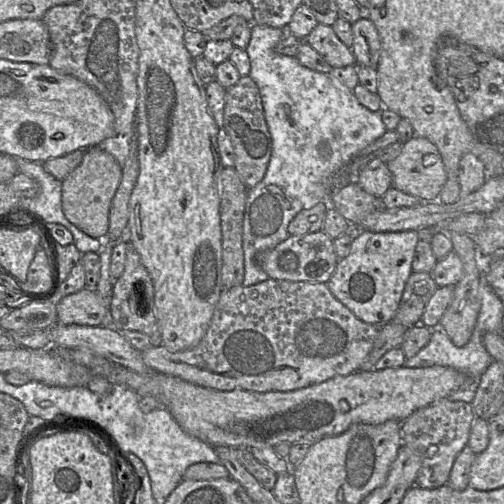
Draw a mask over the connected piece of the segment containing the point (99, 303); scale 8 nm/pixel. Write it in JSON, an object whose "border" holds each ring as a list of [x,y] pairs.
{"border":[[[83,288],[56,300],[57,324],[114,328],[109,318],[109,299]]]}

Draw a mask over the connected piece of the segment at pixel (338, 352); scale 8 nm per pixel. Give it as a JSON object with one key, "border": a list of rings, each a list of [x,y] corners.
{"border":[[[269,278],[252,286],[241,285],[223,289],[206,334],[194,348],[172,352],[160,345],[140,352],[144,363],[155,371],[204,388],[259,393],[287,392],[358,371],[374,347],[380,326],[365,323],[357,318],[334,297],[327,283]]]}

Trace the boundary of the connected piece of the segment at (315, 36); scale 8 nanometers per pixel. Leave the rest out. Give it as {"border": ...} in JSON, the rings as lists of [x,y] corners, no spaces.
{"border":[[[317,23],[303,41],[318,52],[332,68],[356,65],[351,48],[341,42],[331,26]]]}

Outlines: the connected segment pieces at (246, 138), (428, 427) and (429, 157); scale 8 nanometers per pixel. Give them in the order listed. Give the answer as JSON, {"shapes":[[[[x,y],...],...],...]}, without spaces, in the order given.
{"shapes":[[[[248,75],[240,76],[233,86],[226,89],[224,98],[223,128],[233,146],[234,169],[247,189],[251,189],[264,178],[272,153],[272,139],[264,118],[259,90]]],[[[442,398],[418,409],[401,423],[403,445],[416,451],[422,459],[415,485],[434,489],[447,483],[456,457],[468,443],[475,418],[471,404]]],[[[413,137],[403,142],[400,154],[386,164],[391,172],[394,188],[414,195],[420,198],[422,202],[438,200],[439,194],[446,183],[447,173],[437,147],[428,139]]]]}

